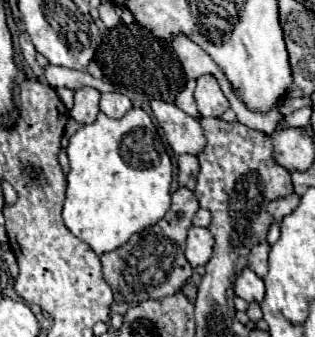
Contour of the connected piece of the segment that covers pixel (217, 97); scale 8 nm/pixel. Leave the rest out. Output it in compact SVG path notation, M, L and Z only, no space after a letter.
M204 75L198 79L194 97L198 103L198 113L202 117L222 117L222 113L230 107L218 81L212 75Z

